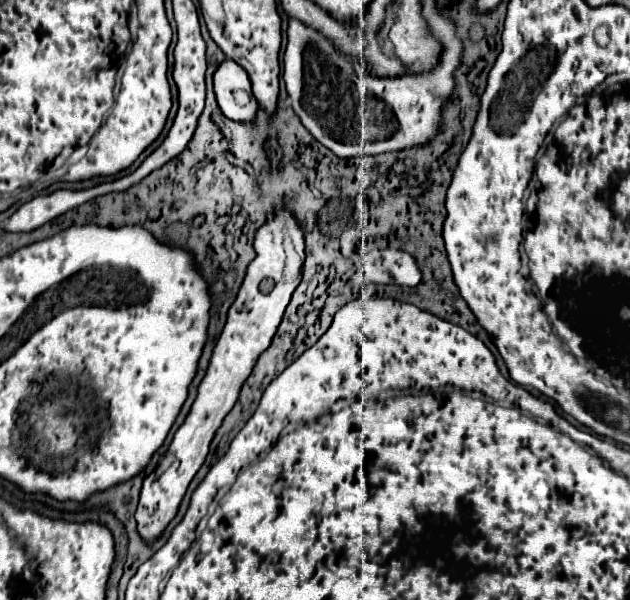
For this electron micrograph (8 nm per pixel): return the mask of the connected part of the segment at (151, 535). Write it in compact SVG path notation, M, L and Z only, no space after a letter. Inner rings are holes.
M278 210L256 232L254 250L258 256L250 262L238 296L230 306L228 322L214 346L206 376L198 386L198 396L192 404L192 410L188 412L184 424L176 430L168 452L160 458L158 466L142 482L136 522L140 536L146 536L146 540L156 540L168 526L168 522L176 516L176 510L186 494L190 480L206 460L208 446L216 430L222 426L222 420L226 418L228 410L232 410L234 402L238 400L240 388L250 376L258 356L270 346L272 336L276 334L282 314L290 302L290 296L300 284L304 262L304 236L296 218L290 212ZM264 282L272 284L270 290L260 288Z

